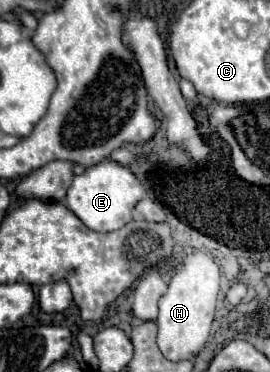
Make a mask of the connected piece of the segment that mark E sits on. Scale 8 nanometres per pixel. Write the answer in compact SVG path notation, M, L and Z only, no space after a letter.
M101 161L89 169L85 169L83 175L77 175L67 191L65 203L67 207L91 229L91 231L115 231L121 229L131 221L131 211L145 197L147 189L135 173L131 173L129 167L123 167L115 161Z

